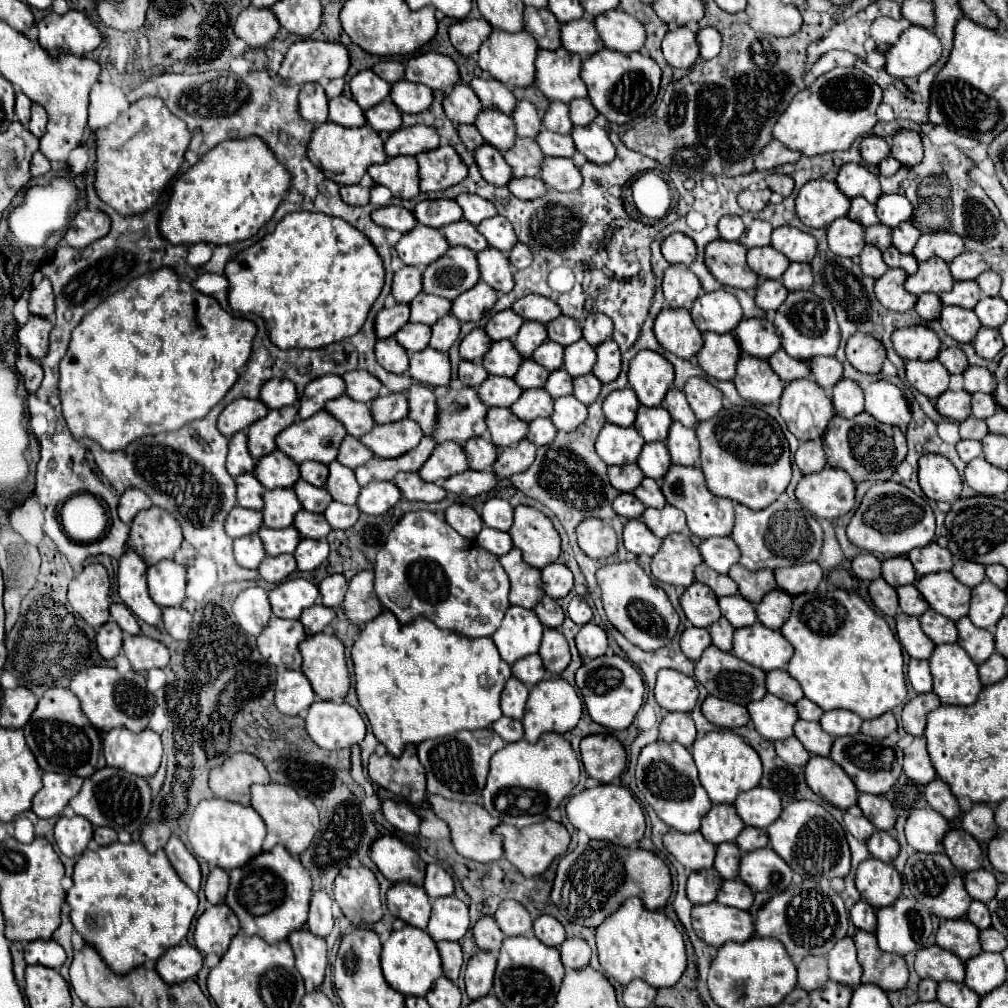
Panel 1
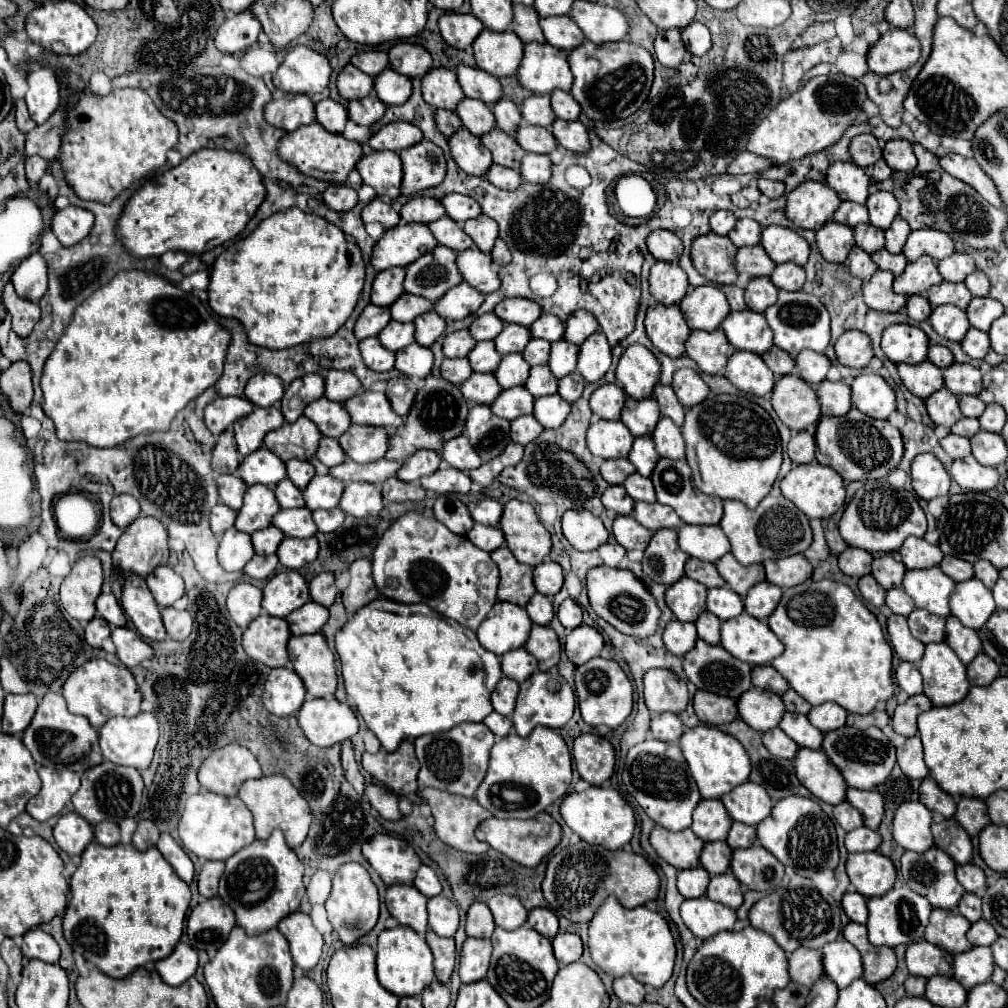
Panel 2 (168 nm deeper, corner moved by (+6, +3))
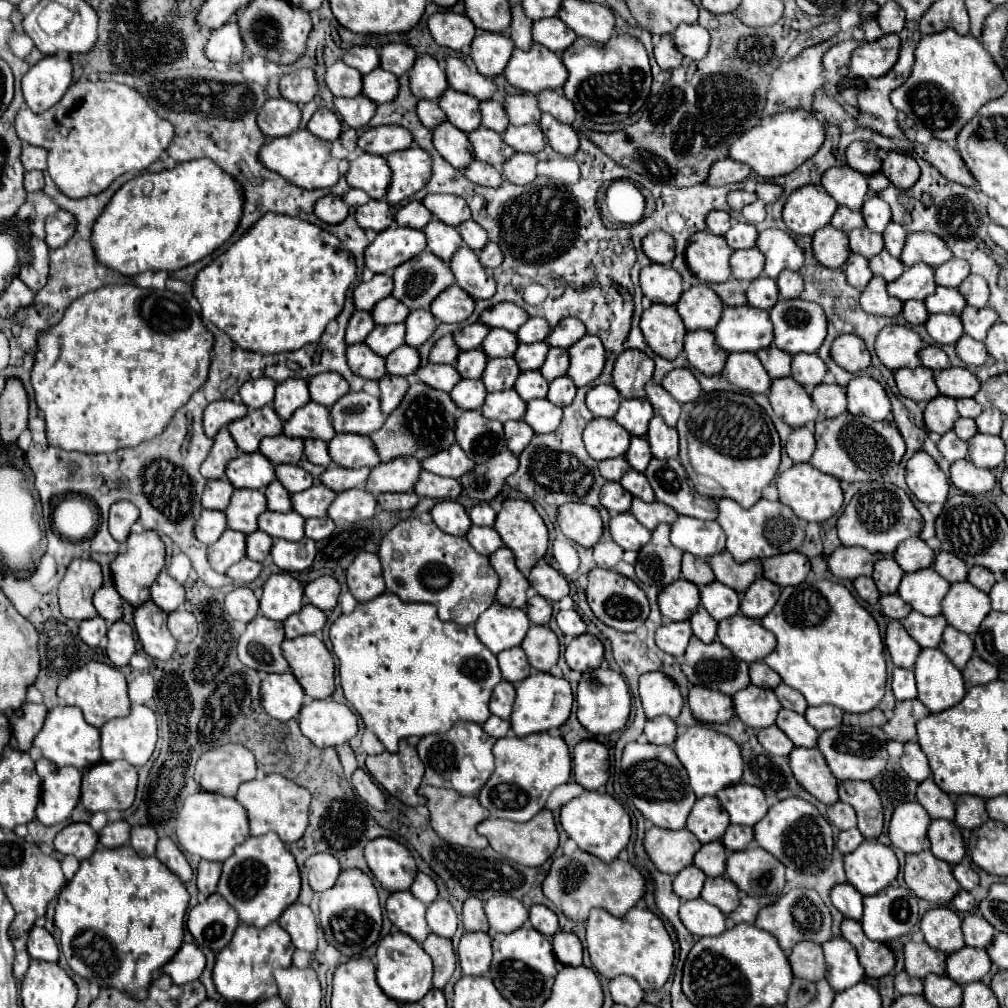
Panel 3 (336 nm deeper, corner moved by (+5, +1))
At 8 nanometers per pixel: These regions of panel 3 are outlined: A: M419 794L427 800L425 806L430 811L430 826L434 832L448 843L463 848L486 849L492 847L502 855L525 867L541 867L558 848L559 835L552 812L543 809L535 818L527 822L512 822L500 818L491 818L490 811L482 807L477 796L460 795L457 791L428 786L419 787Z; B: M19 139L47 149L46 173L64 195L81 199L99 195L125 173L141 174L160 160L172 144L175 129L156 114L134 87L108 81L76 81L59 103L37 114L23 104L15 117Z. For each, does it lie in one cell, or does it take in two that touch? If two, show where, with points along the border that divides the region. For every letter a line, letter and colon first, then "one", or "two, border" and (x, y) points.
A: two, border (490, 818), (485, 818), (476, 826), (476, 830), (488, 841), (489, 846)
B: one

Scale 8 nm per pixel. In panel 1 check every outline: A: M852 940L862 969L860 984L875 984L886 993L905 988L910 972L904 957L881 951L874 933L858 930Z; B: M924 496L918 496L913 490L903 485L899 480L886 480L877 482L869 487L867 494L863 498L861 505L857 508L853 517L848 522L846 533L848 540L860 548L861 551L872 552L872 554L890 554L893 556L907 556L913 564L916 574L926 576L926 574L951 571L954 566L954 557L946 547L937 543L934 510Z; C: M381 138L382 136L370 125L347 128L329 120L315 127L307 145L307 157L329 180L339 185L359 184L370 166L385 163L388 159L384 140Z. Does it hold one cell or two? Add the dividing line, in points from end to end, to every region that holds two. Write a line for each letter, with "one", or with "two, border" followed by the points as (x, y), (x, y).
A: one
B: two, border (934, 540), (922, 546), (913, 547), (906, 555)
C: one

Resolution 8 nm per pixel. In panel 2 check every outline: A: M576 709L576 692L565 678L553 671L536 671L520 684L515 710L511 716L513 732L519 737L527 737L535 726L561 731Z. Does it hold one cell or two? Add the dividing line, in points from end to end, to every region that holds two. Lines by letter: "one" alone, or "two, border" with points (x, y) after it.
A: one

